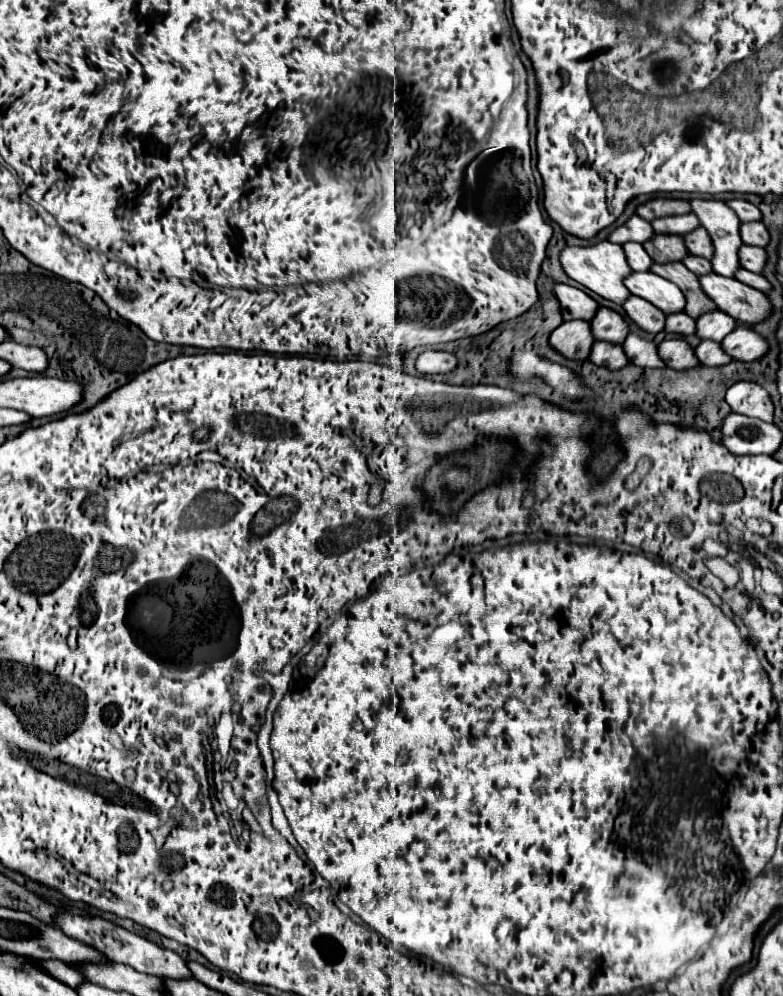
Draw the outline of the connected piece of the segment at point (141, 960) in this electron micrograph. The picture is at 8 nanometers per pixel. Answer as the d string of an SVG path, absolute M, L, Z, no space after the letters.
M59 909L57 913L57 921L53 921L67 937L73 937L77 941L85 941L85 945L93 945L93 949L97 949L99 953L105 955L105 959L115 961L115 963L123 963L123 965L131 965L133 969L141 971L141 973L149 973L149 975L157 975L161 979L187 979L191 977L185 961L169 951L163 949L111 921L105 921L101 917L81 917L75 913L65 913L65 909Z

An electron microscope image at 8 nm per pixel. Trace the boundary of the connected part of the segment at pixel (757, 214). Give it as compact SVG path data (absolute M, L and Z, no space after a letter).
M731 199L731 201L725 201L735 213L737 213L737 217L745 223L745 221L759 221L761 219L761 211L755 207L755 205L751 205L749 201L745 201L745 199Z

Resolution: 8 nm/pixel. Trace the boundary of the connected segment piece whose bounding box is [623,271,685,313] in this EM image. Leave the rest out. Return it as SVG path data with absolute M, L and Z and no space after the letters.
M651 271L631 273L623 279L623 285L627 285L631 295L647 299L665 313L677 313L685 307L685 297L679 291L679 287Z

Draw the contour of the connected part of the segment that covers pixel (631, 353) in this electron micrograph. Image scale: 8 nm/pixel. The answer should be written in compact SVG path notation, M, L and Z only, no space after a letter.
M629 335L621 347L625 349L625 355L629 357L631 363L639 367L663 367L665 363L657 355L657 345L653 341L647 341L637 335Z

